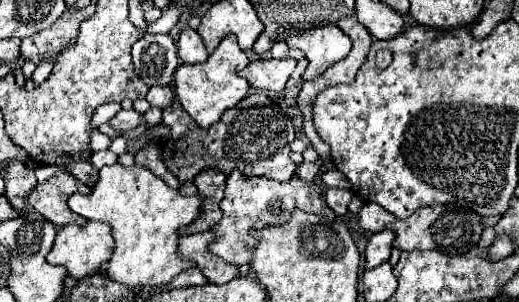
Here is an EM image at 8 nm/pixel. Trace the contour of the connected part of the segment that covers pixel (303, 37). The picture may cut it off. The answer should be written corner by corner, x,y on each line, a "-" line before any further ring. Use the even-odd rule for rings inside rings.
335,24
311,28
297,36
289,36
287,44
291,48
301,48
305,52
305,58
309,60
309,66
303,72
305,80
319,76
331,64
345,58
351,50
351,40

